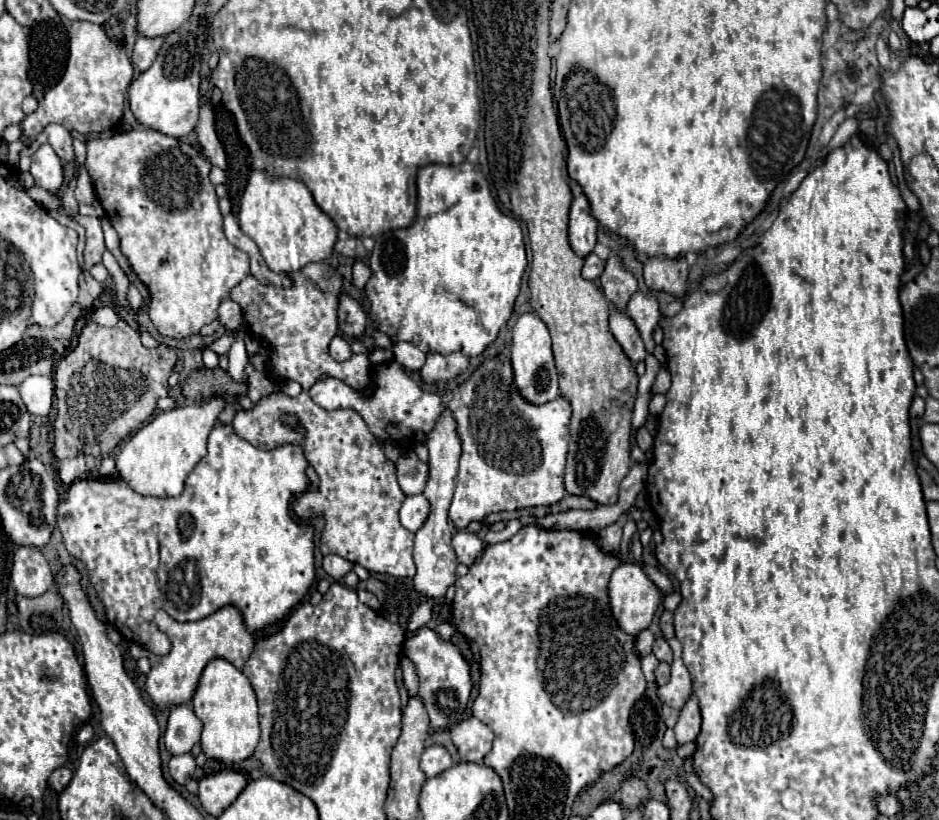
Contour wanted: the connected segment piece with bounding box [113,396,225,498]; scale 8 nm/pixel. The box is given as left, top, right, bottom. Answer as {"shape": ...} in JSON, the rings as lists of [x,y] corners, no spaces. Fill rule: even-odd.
{"shape":[[[215,396],[203,404],[175,406],[173,410],[157,414],[123,446],[115,460],[113,478],[119,482],[127,482],[131,490],[143,496],[179,496],[183,492],[185,478],[207,454],[207,436],[223,408],[225,400],[221,396]]]}

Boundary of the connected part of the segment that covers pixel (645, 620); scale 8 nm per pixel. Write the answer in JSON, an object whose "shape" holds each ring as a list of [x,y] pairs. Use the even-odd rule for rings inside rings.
{"shape":[[[631,562],[621,564],[611,574],[607,594],[609,594],[613,618],[619,622],[619,628],[627,630],[627,634],[631,634],[631,636],[637,636],[641,630],[645,630],[651,624],[653,614],[655,614],[655,610],[659,606],[659,600],[661,600],[659,588],[649,580],[649,576],[643,572],[641,566],[631,564]]]}

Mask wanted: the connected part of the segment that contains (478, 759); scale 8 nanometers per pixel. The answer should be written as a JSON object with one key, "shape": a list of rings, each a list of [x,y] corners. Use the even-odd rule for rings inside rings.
{"shape":[[[473,716],[449,728],[449,736],[457,748],[459,758],[463,762],[475,764],[483,764],[483,758],[491,750],[493,742],[493,730]]]}

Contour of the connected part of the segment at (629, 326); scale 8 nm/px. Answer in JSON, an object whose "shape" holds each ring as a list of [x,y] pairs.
{"shape":[[[611,306],[609,326],[611,326],[611,332],[613,332],[615,340],[619,342],[619,346],[623,348],[623,352],[631,360],[631,364],[641,362],[647,356],[643,340],[639,336],[639,330],[635,328],[635,324],[629,320],[629,316],[623,310]]]}

